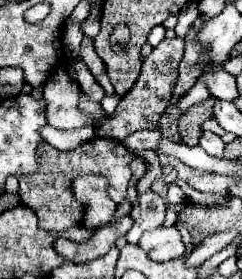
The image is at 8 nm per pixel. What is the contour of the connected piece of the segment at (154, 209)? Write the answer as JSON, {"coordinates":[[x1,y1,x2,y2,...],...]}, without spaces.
{"coordinates":[[154,191,140,193,136,197,136,203,132,205,132,211,130,211,130,217,134,219,134,225,126,233,126,241,128,243,138,243,138,239,142,237,144,231,160,227,164,223,164,211,166,211,166,205,164,205,160,195,156,195]]}

